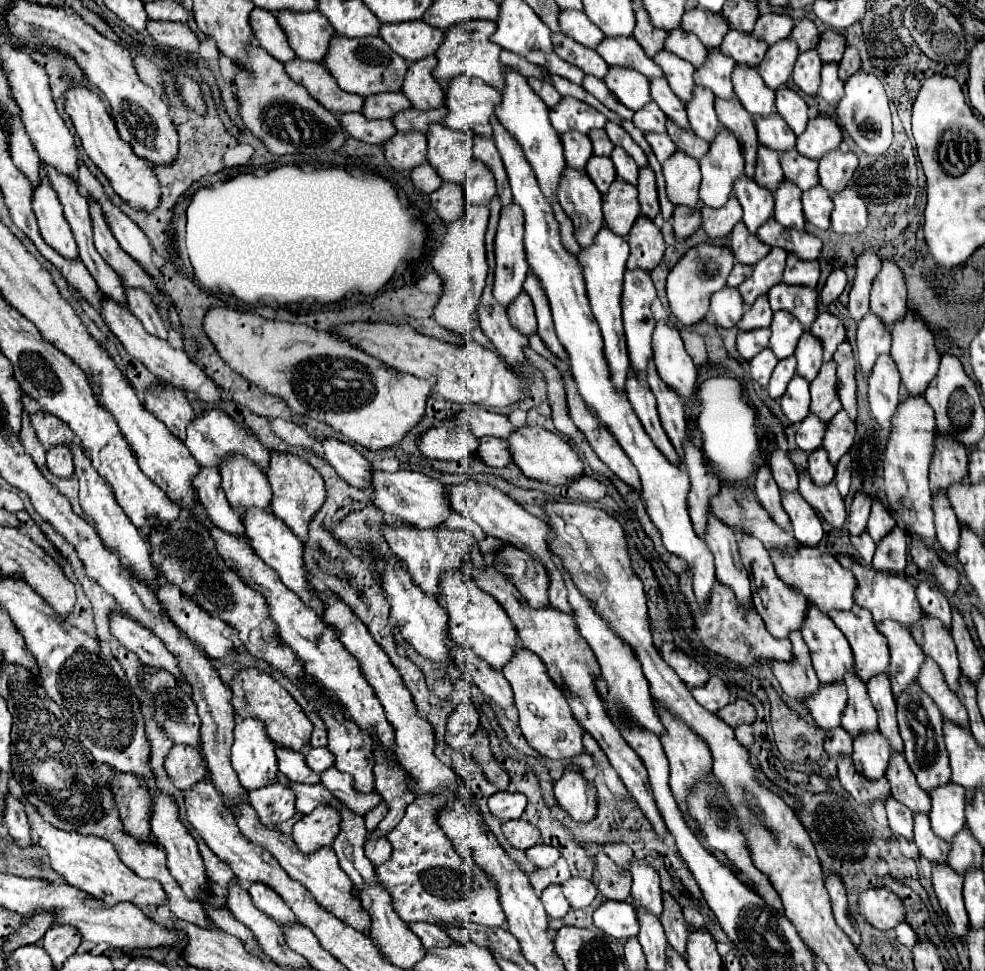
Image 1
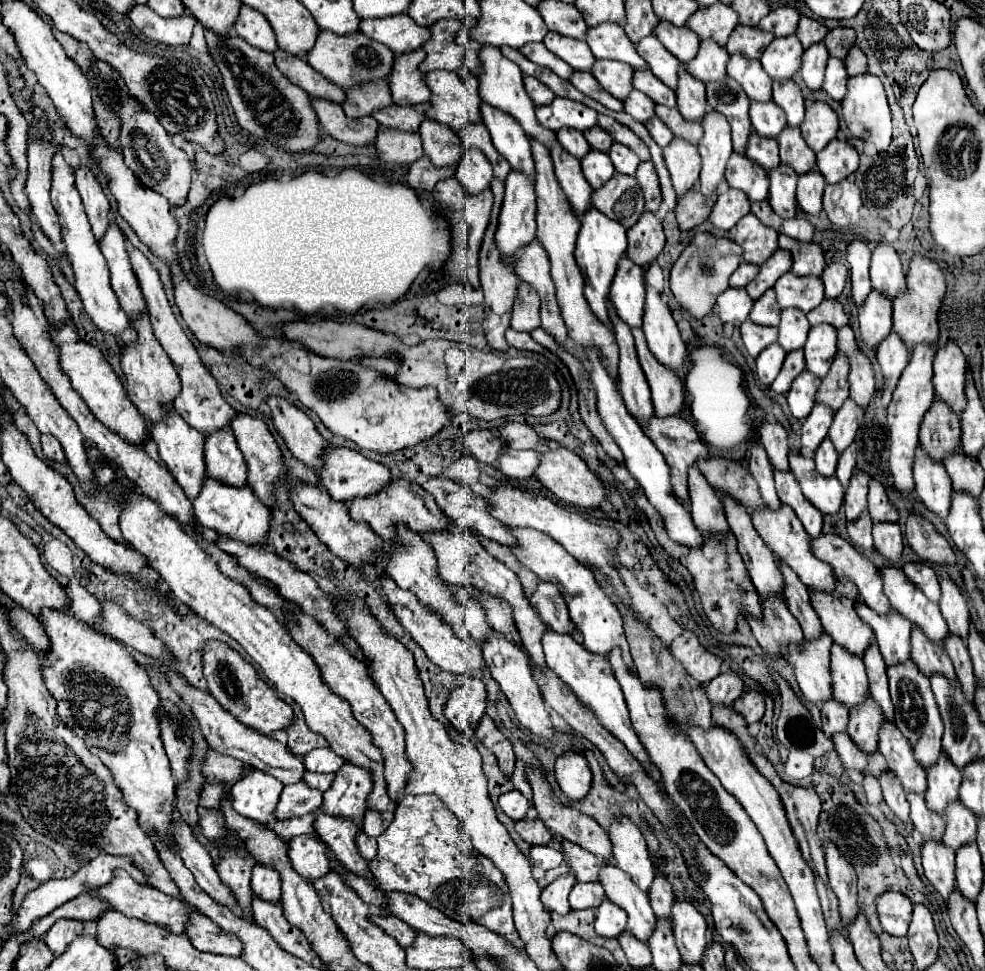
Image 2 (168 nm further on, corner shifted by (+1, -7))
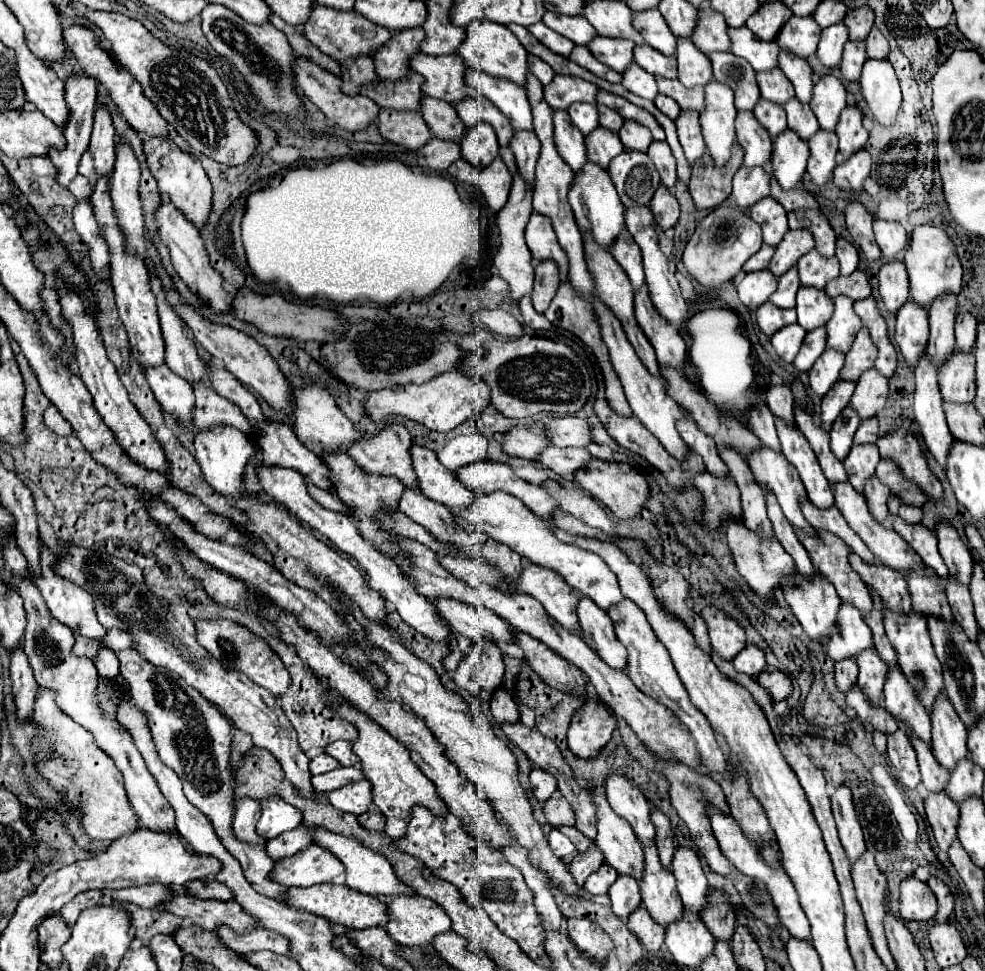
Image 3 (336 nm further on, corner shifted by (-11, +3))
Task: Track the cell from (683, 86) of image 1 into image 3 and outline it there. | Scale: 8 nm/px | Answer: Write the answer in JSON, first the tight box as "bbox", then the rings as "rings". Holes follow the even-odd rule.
{"bbox":[632,9,676,55],"rings":[[[650,9],[650,13],[634,13],[632,25],[650,47],[658,49],[664,55],[676,53],[676,37],[668,29],[658,9]]]}

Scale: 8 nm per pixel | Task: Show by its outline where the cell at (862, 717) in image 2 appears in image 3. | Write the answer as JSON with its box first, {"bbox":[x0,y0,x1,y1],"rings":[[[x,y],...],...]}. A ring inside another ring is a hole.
{"bbox":[858,647,888,705],"rings":[[[872,647],[872,649],[864,649],[864,653],[860,653],[858,667],[860,667],[858,685],[862,687],[864,695],[868,697],[870,703],[882,705],[882,687],[886,681],[888,665],[884,665],[884,661],[880,661],[880,655]]]}

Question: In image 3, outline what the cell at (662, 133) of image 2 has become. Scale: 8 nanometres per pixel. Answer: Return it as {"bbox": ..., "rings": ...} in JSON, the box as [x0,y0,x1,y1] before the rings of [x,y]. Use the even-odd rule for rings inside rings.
{"bbox":[656,93,680,119],"rings":[[[658,93],[656,95],[656,107],[662,111],[662,113],[666,113],[670,119],[676,119],[678,117],[678,113],[680,113],[680,107],[676,105],[676,101],[672,101],[670,97],[666,97],[666,95],[662,95],[662,93]]]}

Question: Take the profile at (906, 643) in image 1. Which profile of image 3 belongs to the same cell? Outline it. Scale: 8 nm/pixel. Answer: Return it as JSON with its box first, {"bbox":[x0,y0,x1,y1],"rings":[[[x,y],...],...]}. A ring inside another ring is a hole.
{"bbox":[848,551,912,611],"rings":[[[850,551],[848,561],[850,561],[852,569],[856,569],[860,573],[866,587],[870,591],[876,591],[890,609],[894,609],[894,611],[912,609],[910,593],[906,589],[906,579],[900,571],[888,569],[888,565],[880,565],[880,563],[868,565],[866,561],[860,561],[860,557],[856,557],[856,553],[852,553],[852,551]]]}

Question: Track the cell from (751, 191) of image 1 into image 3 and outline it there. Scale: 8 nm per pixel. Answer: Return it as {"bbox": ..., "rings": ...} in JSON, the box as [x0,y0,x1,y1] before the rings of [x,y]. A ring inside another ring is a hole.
{"bbox":[736,113,772,167],"rings":[[[738,113],[736,139],[746,153],[746,167],[764,167],[770,161],[772,139],[768,137],[768,131],[756,121],[756,117],[752,117],[752,113]]]}

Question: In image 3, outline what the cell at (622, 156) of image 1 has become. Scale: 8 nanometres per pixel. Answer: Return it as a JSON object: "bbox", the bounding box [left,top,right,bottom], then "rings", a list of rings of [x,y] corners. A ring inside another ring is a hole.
{"bbox":[620,119,652,151],"rings":[[[626,119],[622,129],[620,129],[620,141],[624,143],[626,149],[636,149],[636,151],[646,151],[648,145],[652,143],[652,133],[648,133],[648,129],[636,121]]]}

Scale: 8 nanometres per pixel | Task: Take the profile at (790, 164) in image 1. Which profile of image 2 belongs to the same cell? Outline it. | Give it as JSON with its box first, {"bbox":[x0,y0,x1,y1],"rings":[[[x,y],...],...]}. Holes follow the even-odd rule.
{"bbox":[780,127,816,175],"rings":[[[786,127],[780,137],[780,161],[792,167],[798,175],[806,175],[816,169],[816,153],[804,143],[798,127]]]}

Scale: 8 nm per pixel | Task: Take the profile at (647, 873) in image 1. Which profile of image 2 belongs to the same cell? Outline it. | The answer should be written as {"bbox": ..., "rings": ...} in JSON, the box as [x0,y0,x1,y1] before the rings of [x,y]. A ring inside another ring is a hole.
{"bbox":[608,819,654,893],"rings":[[[620,819],[610,825],[608,829],[610,841],[614,845],[614,859],[616,865],[646,893],[650,893],[652,879],[654,879],[654,865],[650,861],[646,841],[640,829],[628,821]]]}

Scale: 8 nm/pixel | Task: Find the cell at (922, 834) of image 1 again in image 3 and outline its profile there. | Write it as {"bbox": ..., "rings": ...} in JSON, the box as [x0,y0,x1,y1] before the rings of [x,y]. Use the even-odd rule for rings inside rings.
{"bbox":[910,737,948,791],"rings":[[[910,737],[912,745],[918,755],[918,765],[922,773],[922,783],[928,791],[942,791],[948,783],[948,771],[934,759],[930,745],[924,745],[924,741],[916,741],[916,737]]]}

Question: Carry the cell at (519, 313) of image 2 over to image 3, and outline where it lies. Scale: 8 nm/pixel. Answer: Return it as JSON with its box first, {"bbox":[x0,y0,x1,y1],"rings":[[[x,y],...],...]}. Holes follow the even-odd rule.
{"bbox":[532,261,560,313],"rings":[[[540,261],[536,265],[536,281],[532,291],[532,303],[538,313],[544,313],[554,299],[560,285],[560,273],[556,261]]]}

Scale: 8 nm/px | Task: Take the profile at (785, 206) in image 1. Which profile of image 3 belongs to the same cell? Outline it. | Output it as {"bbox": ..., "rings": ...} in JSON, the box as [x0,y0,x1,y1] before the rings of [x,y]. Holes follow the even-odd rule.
{"bbox":[772,129,808,189],"rings":[[[786,129],[776,137],[774,147],[772,147],[772,171],[778,183],[784,189],[794,189],[798,187],[804,171],[806,171],[806,161],[808,161],[808,143],[800,141],[796,133]]]}

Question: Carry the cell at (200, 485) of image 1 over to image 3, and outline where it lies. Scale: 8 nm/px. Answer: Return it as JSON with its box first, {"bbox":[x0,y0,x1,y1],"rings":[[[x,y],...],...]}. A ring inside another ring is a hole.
{"bbox":[144,363,194,427],"rings":[[[166,363],[154,365],[152,369],[144,369],[144,373],[160,407],[166,413],[170,413],[178,425],[190,427],[194,393],[188,381],[184,381],[182,377],[176,377],[176,373],[172,373],[172,369],[166,367]]]}

